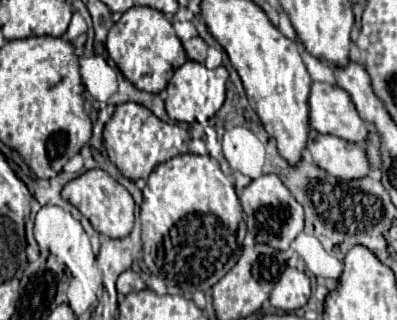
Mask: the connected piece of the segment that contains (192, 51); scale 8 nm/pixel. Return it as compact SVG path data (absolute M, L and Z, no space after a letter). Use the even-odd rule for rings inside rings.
M194 37L194 39L186 41L186 43L184 43L184 49L186 49L186 53L188 53L188 59L198 61L198 63L204 63L208 45L206 45L206 43L204 43L200 37Z

